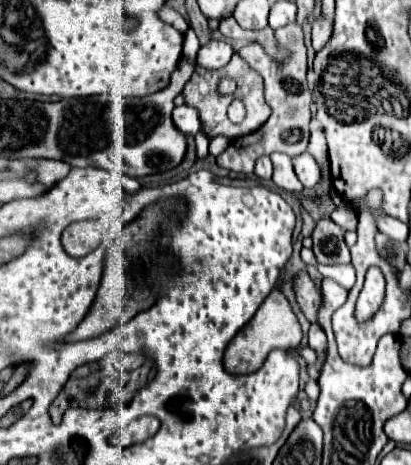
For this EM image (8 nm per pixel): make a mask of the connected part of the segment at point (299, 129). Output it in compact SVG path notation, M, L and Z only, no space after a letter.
M289 23L275 31L277 45L283 45L283 49L289 53L289 61L269 61L269 55L261 45L249 43L245 45L239 55L265 79L265 99L269 107L273 109L271 117L265 125L261 125L255 133L249 133L245 137L239 137L231 141L231 145L217 157L217 165L237 171L237 173L251 173L257 157L271 155L275 151L287 153L291 157L301 155L307 149L309 143L309 119L311 119L311 91L307 87L307 53L303 43L303 31L297 23Z

